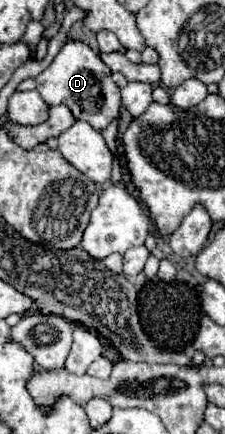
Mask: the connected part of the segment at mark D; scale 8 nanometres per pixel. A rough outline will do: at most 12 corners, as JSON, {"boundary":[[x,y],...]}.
{"boundary":[[67,41],[35,79],[47,105],[103,131],[119,117],[109,67]]}

